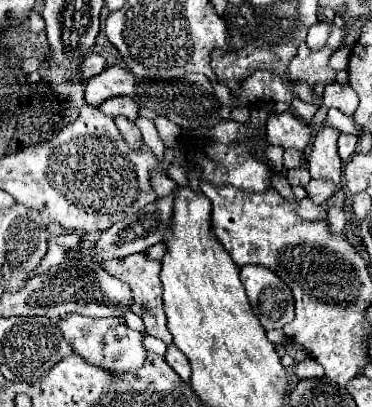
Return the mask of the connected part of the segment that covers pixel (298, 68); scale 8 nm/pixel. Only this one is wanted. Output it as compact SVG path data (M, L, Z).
M331 23L331 32L326 42L326 46L318 52L310 52L310 48L306 44L300 44L298 54L294 56L294 60L288 66L288 76L298 80L304 78L308 80L310 86L314 86L316 82L324 80L324 78L332 78L334 80L334 70L328 70L328 60L330 56L342 46L342 38L344 38L344 28L336 28Z

